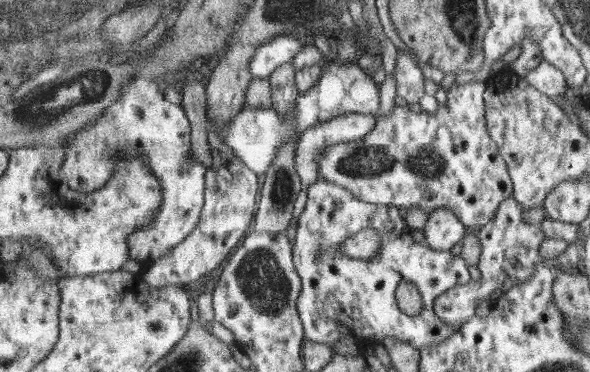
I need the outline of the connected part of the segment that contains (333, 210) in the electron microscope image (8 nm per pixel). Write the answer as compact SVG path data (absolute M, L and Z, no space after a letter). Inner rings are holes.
M324 179L314 182L308 188L307 205L299 216L293 244L293 259L298 274L302 277L302 292L298 298L298 311L300 311L302 322L305 325L306 340L318 341L336 348L336 343L342 337L354 337L354 340L363 346L366 343L379 344L380 342L382 344L384 337L388 335L422 350L428 345L442 342L463 327L462 325L444 324L444 320L436 316L434 305L435 300L448 292L450 288L470 282L470 266L464 257L456 256L450 251L434 250L426 242L416 243L414 236L409 233L402 234L402 240L386 240L384 238L386 248L382 250L382 260L350 258L340 252L340 243L344 243L348 237L364 228L376 228L376 224L378 224L376 214L382 212L382 208L388 210L388 226L392 226L390 215L395 215L396 209L390 204L369 204L350 192L350 189ZM402 282L418 284L418 290L420 290L422 302L424 302L424 310L418 316L404 314L396 302L396 288Z

